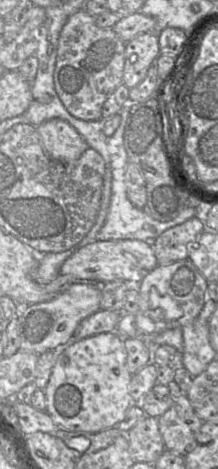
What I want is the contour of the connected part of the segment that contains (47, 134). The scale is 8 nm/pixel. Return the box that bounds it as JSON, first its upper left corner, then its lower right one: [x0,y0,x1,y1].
[36,119,89,162]

